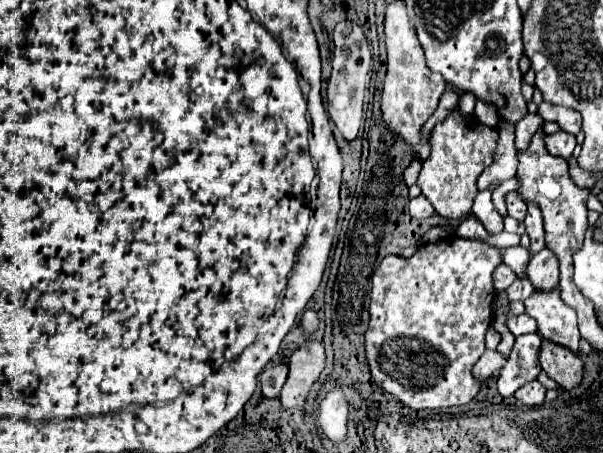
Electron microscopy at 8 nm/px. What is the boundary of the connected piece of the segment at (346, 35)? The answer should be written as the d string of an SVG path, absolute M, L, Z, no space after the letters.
M343 20L335 26L333 30L333 74L327 86L327 112L343 138L347 142L355 140L359 126L361 126L361 116L363 116L363 100L365 100L365 88L367 88L367 74L371 70L371 48L369 40L363 34L363 30L349 20Z

